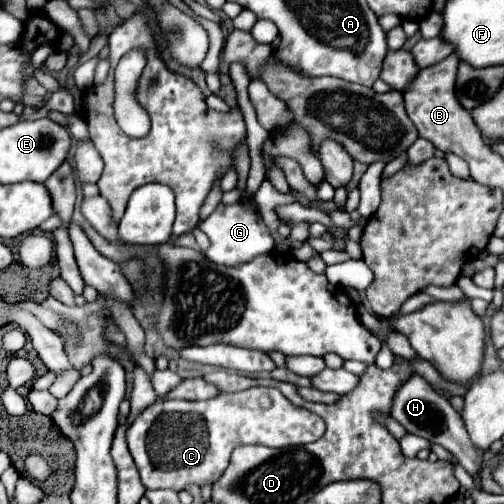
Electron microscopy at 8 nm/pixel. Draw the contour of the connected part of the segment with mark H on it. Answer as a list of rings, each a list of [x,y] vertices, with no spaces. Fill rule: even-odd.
[[[410,375],[408,379],[404,379],[394,395],[392,401],[392,409],[390,409],[392,417],[408,431],[414,435],[420,435],[428,441],[434,441],[438,445],[442,445],[444,449],[448,449],[452,455],[458,457],[458,463],[470,473],[476,475],[480,471],[482,465],[482,451],[476,449],[464,429],[464,423],[460,421],[458,411],[448,403],[448,399],[440,393],[434,391],[434,387],[422,377],[422,375]]]

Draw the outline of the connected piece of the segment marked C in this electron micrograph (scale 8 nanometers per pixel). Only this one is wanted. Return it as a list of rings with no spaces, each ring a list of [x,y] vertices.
[[[250,387],[238,393],[220,393],[208,401],[156,401],[136,417],[126,441],[146,489],[182,491],[188,483],[214,483],[238,445],[302,445],[320,439],[325,428],[321,417],[296,407],[279,390]]]

